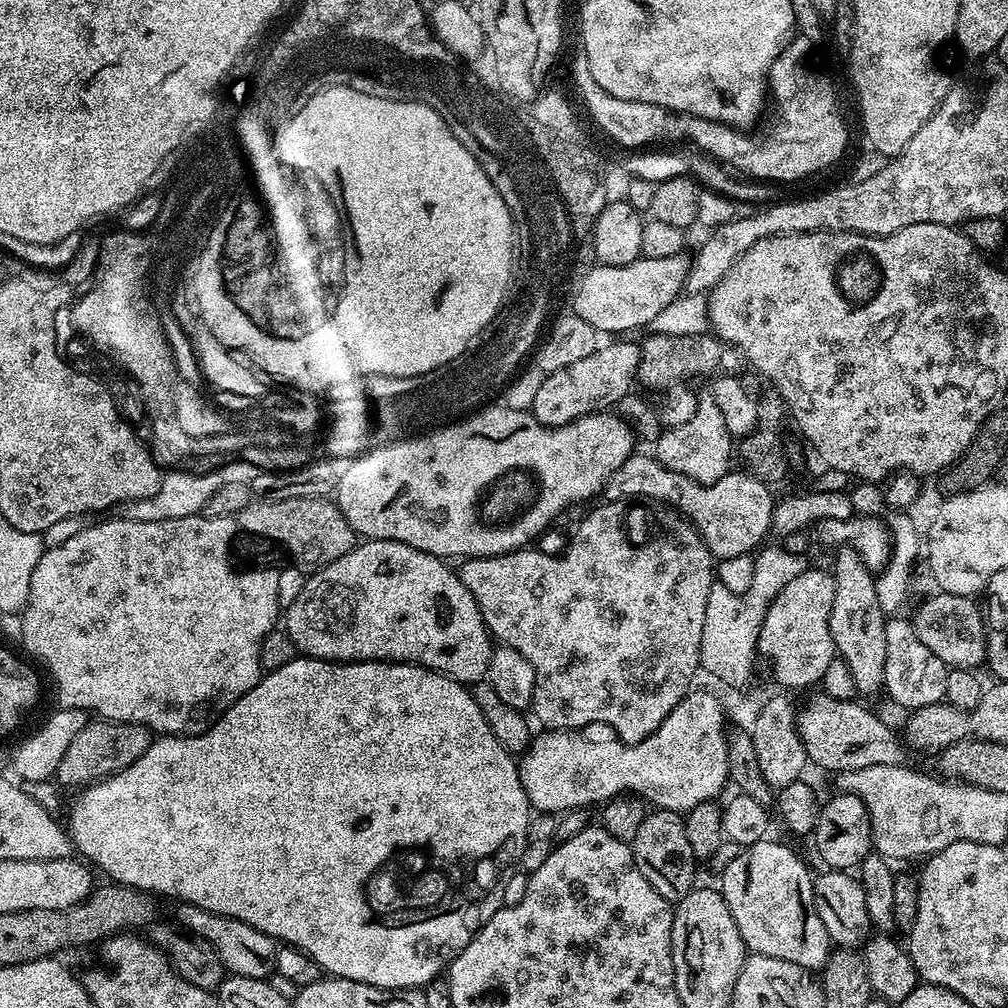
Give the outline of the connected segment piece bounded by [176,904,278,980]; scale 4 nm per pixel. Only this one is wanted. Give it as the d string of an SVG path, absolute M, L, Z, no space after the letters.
M180 904L177 909L176 916L181 920L179 923L187 931L204 939L213 947L218 958L224 964L225 973L242 978L267 980L276 971L278 941L273 936L262 934L262 930L254 930L254 926L250 926L238 918L214 914L210 910L202 910L193 904Z

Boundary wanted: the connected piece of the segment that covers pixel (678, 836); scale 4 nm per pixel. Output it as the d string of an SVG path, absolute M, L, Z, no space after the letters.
M665 808L649 811L642 826L638 826L638 834L634 834L630 847L638 870L642 870L642 878L646 878L646 882L650 882L650 886L654 886L654 890L658 890L662 898L678 902L697 887L698 861L694 850L690 850L690 841L686 839L686 826L681 813L671 812Z

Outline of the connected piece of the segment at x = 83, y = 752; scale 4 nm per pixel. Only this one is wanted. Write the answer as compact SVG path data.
M99 718L93 720L93 724L92 721L85 723L82 734L74 738L74 742L70 744L70 750L66 750L66 754L62 756L62 762L58 762L58 770L54 777L57 785L65 784L68 788L83 790L89 784L105 780L107 776L126 770L126 766L138 762L138 758L146 754L146 750L154 739L153 733L140 724L123 724Z

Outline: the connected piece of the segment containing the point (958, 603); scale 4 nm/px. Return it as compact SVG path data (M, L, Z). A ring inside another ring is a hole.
M937 591L936 596L924 600L916 608L916 616L911 617L918 638L926 645L949 669L964 668L976 670L985 663L988 654L988 634L986 620L982 608L975 599L949 592Z

